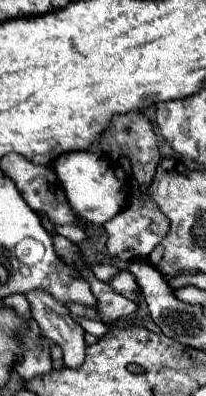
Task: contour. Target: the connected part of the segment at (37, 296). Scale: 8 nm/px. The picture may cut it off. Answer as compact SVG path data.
M31 290L25 294L31 304L31 314L43 336L53 340L63 350L67 368L79 368L85 362L85 330L71 318L69 304L53 298L47 290Z

